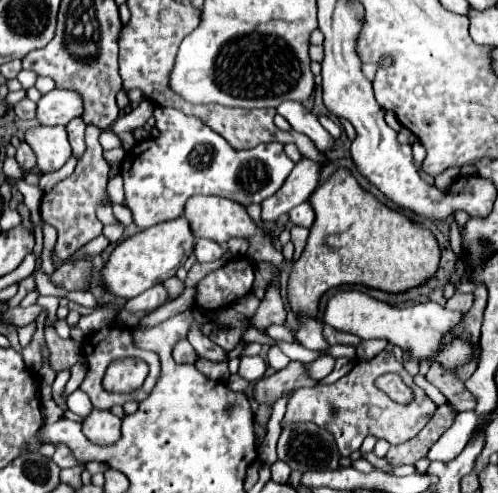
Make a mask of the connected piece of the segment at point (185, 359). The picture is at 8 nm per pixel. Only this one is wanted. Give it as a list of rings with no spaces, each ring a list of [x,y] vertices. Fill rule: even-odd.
[[[185,339],[179,341],[175,347],[173,347],[173,359],[177,363],[191,363],[195,365],[195,361],[199,359],[199,355],[195,353],[195,349],[191,347],[191,343],[187,343]]]

